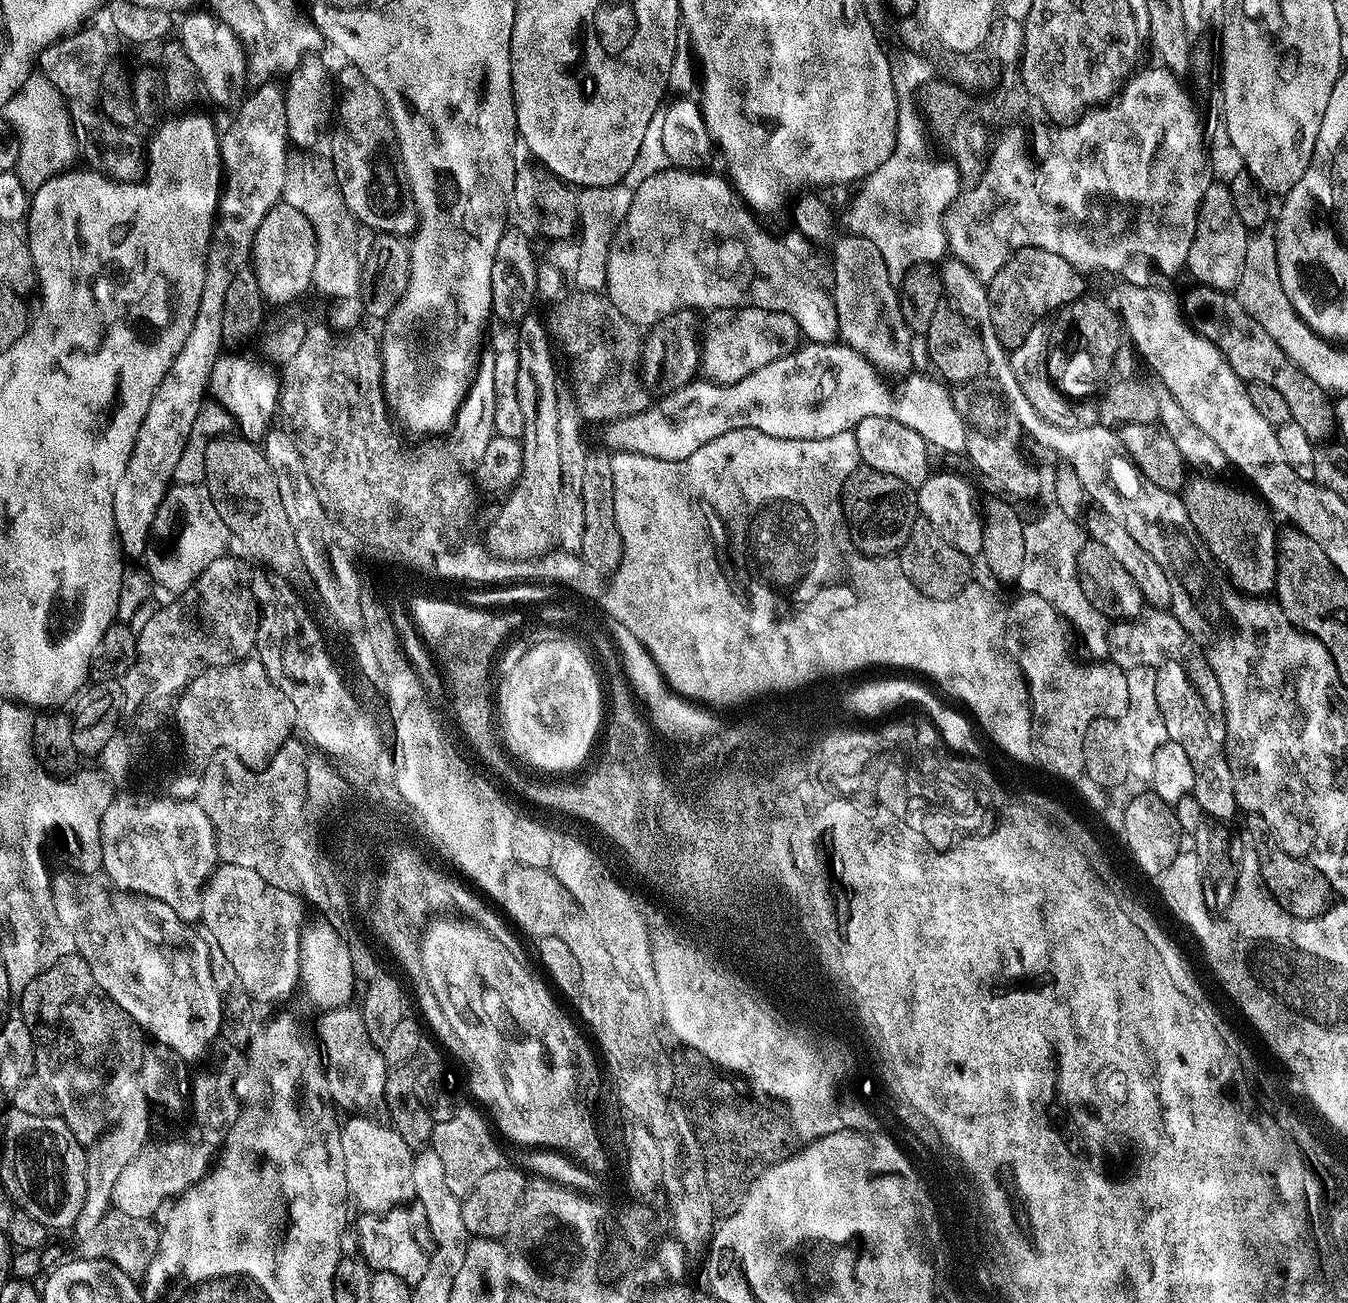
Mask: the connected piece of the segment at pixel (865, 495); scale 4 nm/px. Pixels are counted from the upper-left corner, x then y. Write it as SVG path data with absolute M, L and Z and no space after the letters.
M859 467L850 478L846 478L844 489L840 495L840 505L844 511L844 524L848 527L848 536L852 544L864 556L891 557L899 553L900 548L910 538L910 530L918 519L918 509L913 493L898 478L890 478L890 474L882 474L873 468Z

